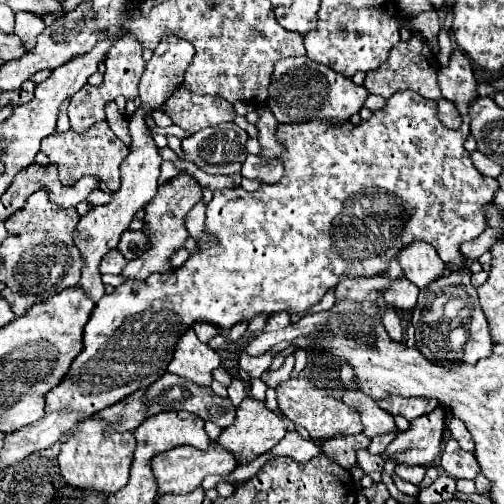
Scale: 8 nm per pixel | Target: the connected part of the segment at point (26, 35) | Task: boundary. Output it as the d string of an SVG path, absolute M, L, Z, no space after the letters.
M15 13L15 35L21 37L27 51L35 47L35 39L43 29L45 23L41 17L35 17L35 13Z

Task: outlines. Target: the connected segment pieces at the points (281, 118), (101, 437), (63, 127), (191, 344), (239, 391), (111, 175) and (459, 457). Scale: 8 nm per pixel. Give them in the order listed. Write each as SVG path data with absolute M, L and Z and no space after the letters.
M287 57L275 63L275 69L271 73L267 107L279 123L305 123L327 117L343 123L363 107L367 95L369 91L363 85L355 85L351 79L341 77L325 65L319 65L307 57Z
M95 415L77 423L77 433L61 445L59 469L67 485L79 489L95 489L103 493L115 493L129 481L129 467L135 451L135 437L129 431L111 431L105 435L107 423Z
M67 99L61 104L61 107L59 108L59 115L56 125L57 132L65 132L70 129L70 122L67 115L68 105L69 105L69 100Z
M193 329L183 333L179 345L175 345L173 359L167 367L169 373L185 377L199 385L209 385L213 381L211 371L221 365L221 359L215 349L201 343Z
M233 377L233 381L231 381L231 385L227 387L227 391L229 391L229 399L231 399L231 403L233 403L235 407L247 397L245 383L243 383L239 377Z
M105 121L103 123L95 123L83 135L79 135L75 131L49 135L41 143L41 151L49 157L49 161L53 165L57 165L61 185L73 185L85 175L97 175L101 181L107 183L107 187L111 191L117 191L119 185L121 185L119 165L121 165L123 157L127 157L127 145L121 139L115 137L115 133L109 129L109 125Z
M455 439L447 441L447 445L441 453L441 467L453 479L471 479L473 481L481 473L479 463L475 461L475 455L463 451Z

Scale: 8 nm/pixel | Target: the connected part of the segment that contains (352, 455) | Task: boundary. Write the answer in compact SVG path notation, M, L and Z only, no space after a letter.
M359 433L359 435L339 435L339 437L325 439L321 443L321 451L325 455L333 457L341 467L351 469L357 463L357 451L367 449L369 443L371 443L371 439L363 433Z

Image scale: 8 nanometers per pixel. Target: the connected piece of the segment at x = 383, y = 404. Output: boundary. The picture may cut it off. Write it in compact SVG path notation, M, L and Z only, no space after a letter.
M387 397L379 401L379 407L391 415L403 415L407 421L431 413L439 403L425 397Z

